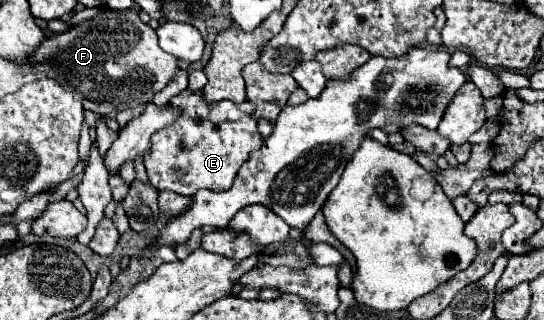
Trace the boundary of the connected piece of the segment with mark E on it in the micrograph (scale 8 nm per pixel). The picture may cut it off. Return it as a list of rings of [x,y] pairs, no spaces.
[[[191,89],[181,91],[169,103],[179,109],[181,115],[151,137],[151,149],[143,157],[149,183],[159,191],[171,189],[189,197],[199,189],[227,191],[239,167],[263,145],[257,121],[253,119],[253,105],[249,101],[237,105],[233,101],[207,103],[203,91]]]

